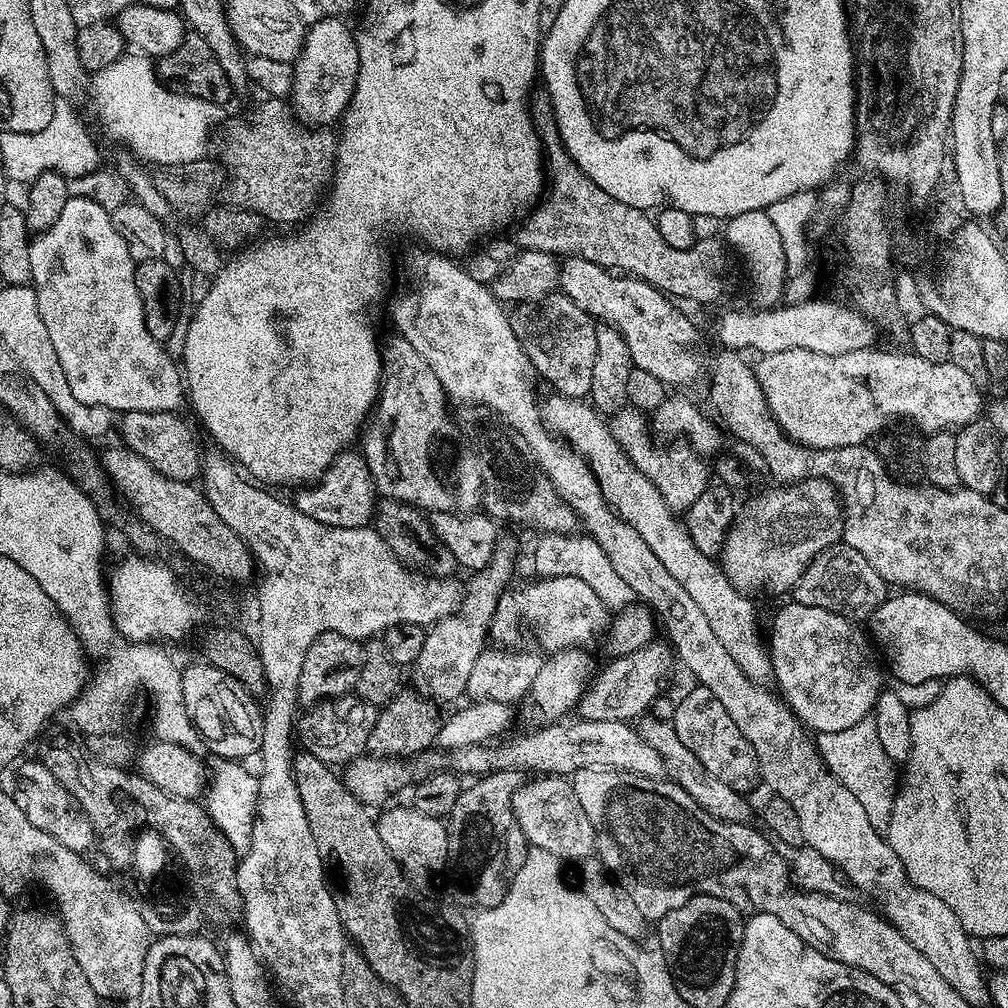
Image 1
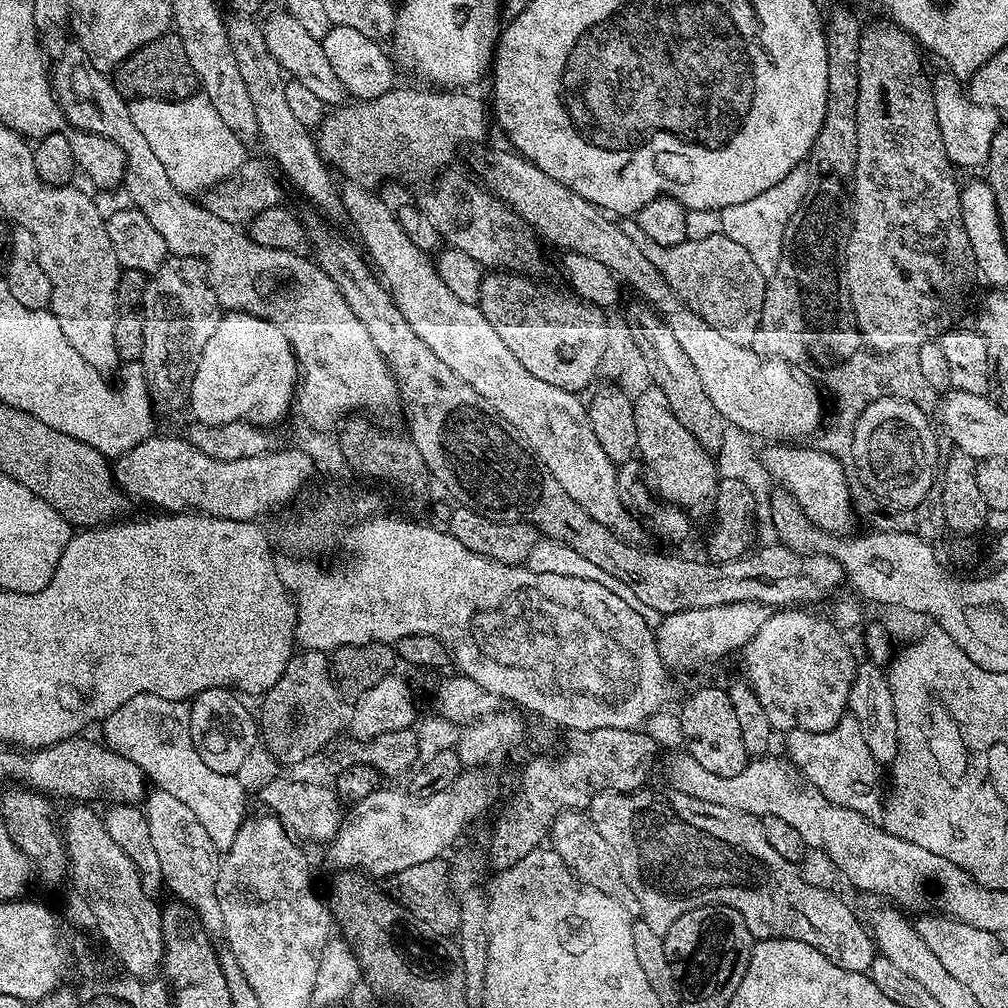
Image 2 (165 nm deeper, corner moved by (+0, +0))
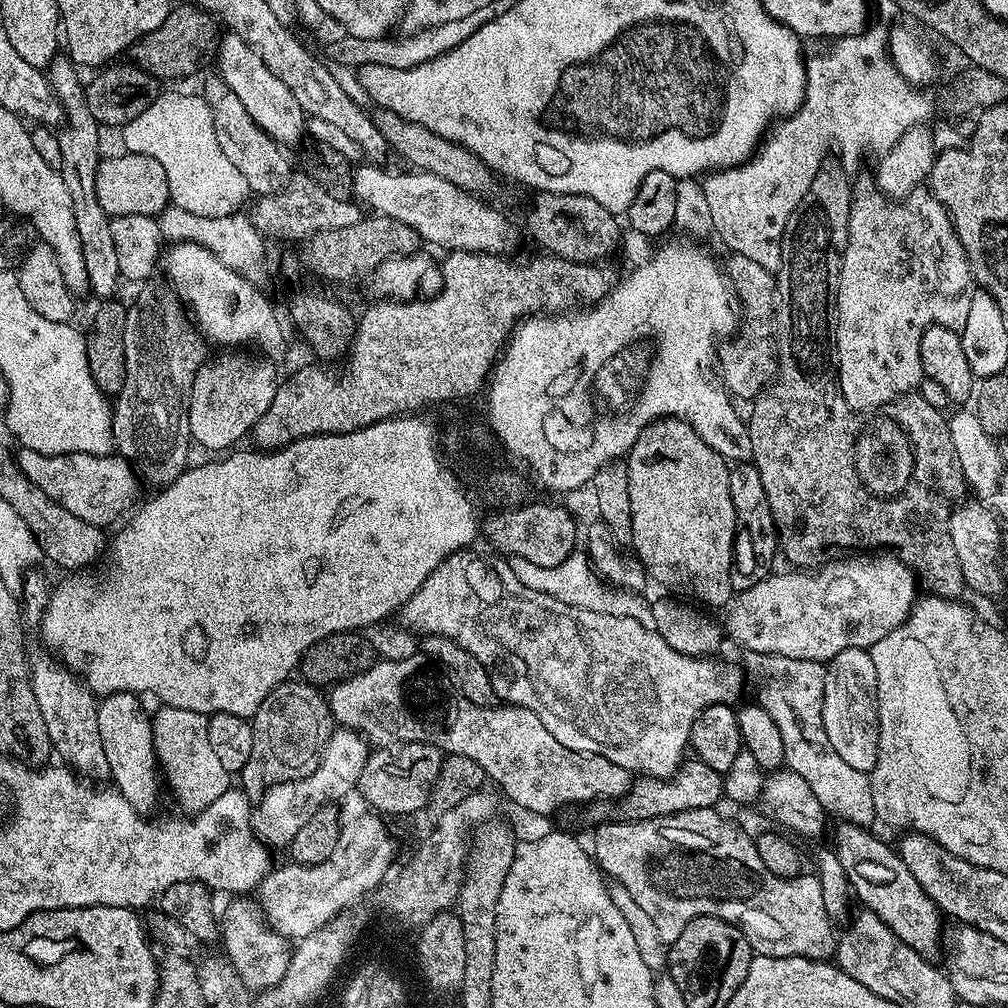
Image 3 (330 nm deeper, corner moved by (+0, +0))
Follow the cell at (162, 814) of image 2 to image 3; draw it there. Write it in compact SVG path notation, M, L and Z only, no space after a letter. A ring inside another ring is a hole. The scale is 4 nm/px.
M115 692L103 697L97 703L98 710L98 734L102 738L102 750L106 754L106 762L110 762L110 780L116 791L134 806L134 810L141 814L152 814L156 808L156 799L160 796L162 780L158 775L158 761L156 759L156 747L154 746L154 734L152 733L152 716L144 709L144 704L139 695L134 692Z

